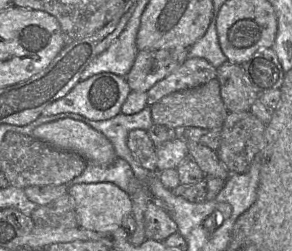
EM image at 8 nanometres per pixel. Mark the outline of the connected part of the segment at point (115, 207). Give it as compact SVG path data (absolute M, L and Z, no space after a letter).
M113 183L74 184L67 193L75 202L78 227L84 229L113 231L132 212L130 196Z

